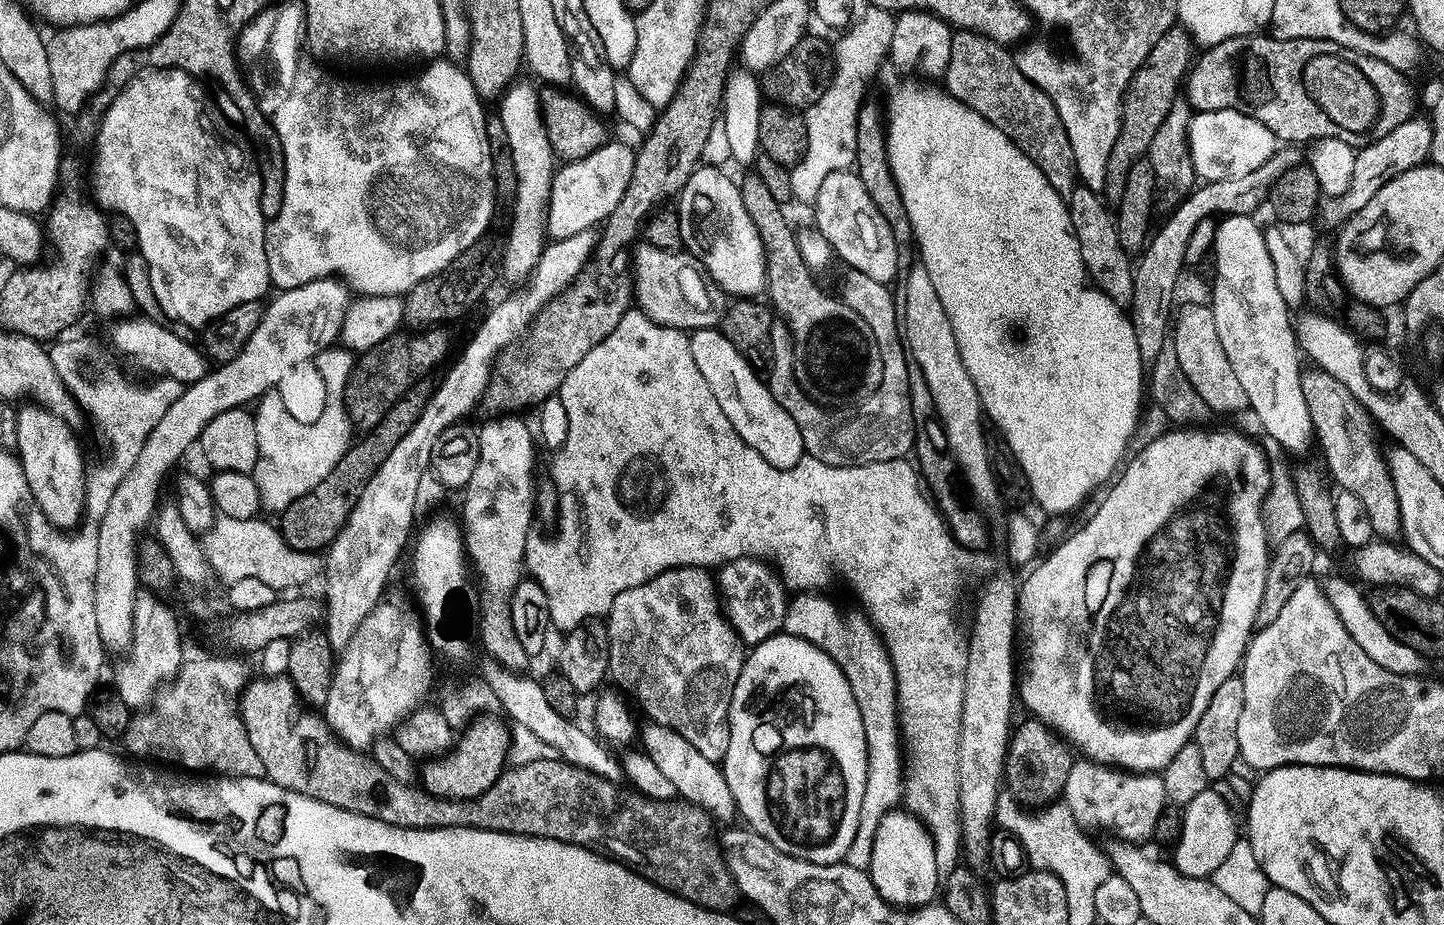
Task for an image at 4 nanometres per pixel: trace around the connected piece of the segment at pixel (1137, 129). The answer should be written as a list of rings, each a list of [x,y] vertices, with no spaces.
[[[1173,26],[1154,42],[1154,50],[1146,54],[1142,66],[1133,74],[1124,91],[1124,101],[1120,103],[1120,129],[1114,142],[1114,150],[1110,150],[1110,159],[1106,162],[1106,178],[1104,179],[1103,199],[1117,202],[1122,198],[1123,187],[1130,168],[1136,160],[1147,153],[1155,132],[1163,126],[1170,114],[1173,101],[1177,99],[1176,90],[1181,89],[1182,81],[1187,77],[1193,63],[1194,41],[1191,33],[1183,26]]]

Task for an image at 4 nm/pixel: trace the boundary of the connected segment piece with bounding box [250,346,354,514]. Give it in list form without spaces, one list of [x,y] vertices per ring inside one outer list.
[[[333,346],[325,348],[316,359],[324,368],[330,389],[322,418],[312,423],[297,424],[272,394],[261,396],[254,408],[258,430],[258,462],[250,475],[256,481],[261,505],[265,509],[269,508],[273,514],[283,512],[298,498],[302,498],[302,494],[323,482],[330,470],[334,470],[334,466],[344,457],[354,436],[344,398],[344,388],[352,373],[353,353],[343,346]]]

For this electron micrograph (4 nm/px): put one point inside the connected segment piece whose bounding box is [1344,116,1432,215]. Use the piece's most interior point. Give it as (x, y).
(1406, 146)

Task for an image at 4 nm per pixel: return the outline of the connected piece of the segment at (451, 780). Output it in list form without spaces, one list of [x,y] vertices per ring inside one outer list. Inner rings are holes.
[[[484,714],[476,719],[480,720],[474,721],[472,725],[469,723],[463,729],[464,737],[461,740],[459,737],[447,754],[425,763],[428,765],[420,772],[424,779],[423,791],[443,800],[473,800],[475,796],[480,796],[490,790],[490,786],[494,786],[494,782],[506,768],[510,736],[507,731],[500,729],[499,722],[491,715]]]

